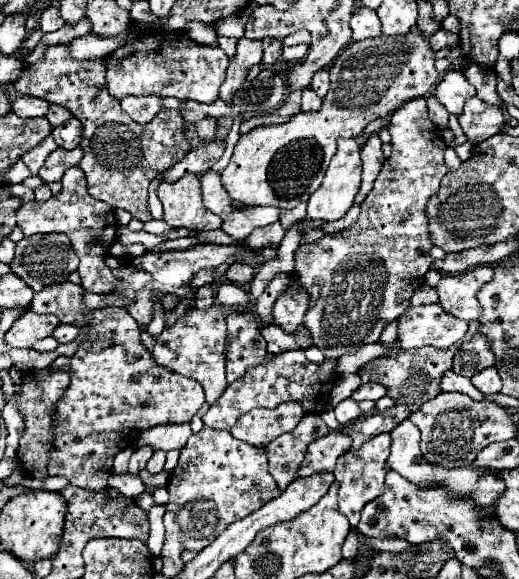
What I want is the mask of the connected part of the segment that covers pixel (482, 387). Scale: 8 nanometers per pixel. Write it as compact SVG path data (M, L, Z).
M494 366L478 372L478 374L472 378L472 384L474 384L482 394L486 394L486 396L488 396L488 394L496 394L496 392L500 392L500 388L502 388L502 380L500 380L500 376L498 376L498 372L496 372Z

